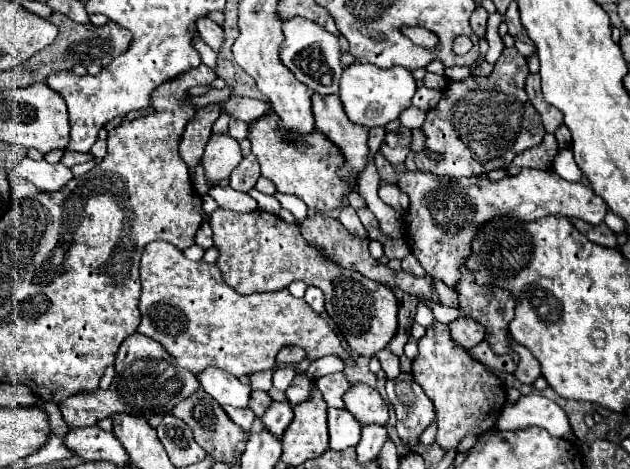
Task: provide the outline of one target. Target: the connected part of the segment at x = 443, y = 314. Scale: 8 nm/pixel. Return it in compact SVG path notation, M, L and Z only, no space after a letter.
M421 299L421 303L425 303L425 305L433 311L433 315L435 315L435 319L437 319L439 323L451 323L453 319L457 319L457 317L461 315L459 309L447 307L447 305L443 305L443 303L435 303L435 301L431 301L431 299Z

